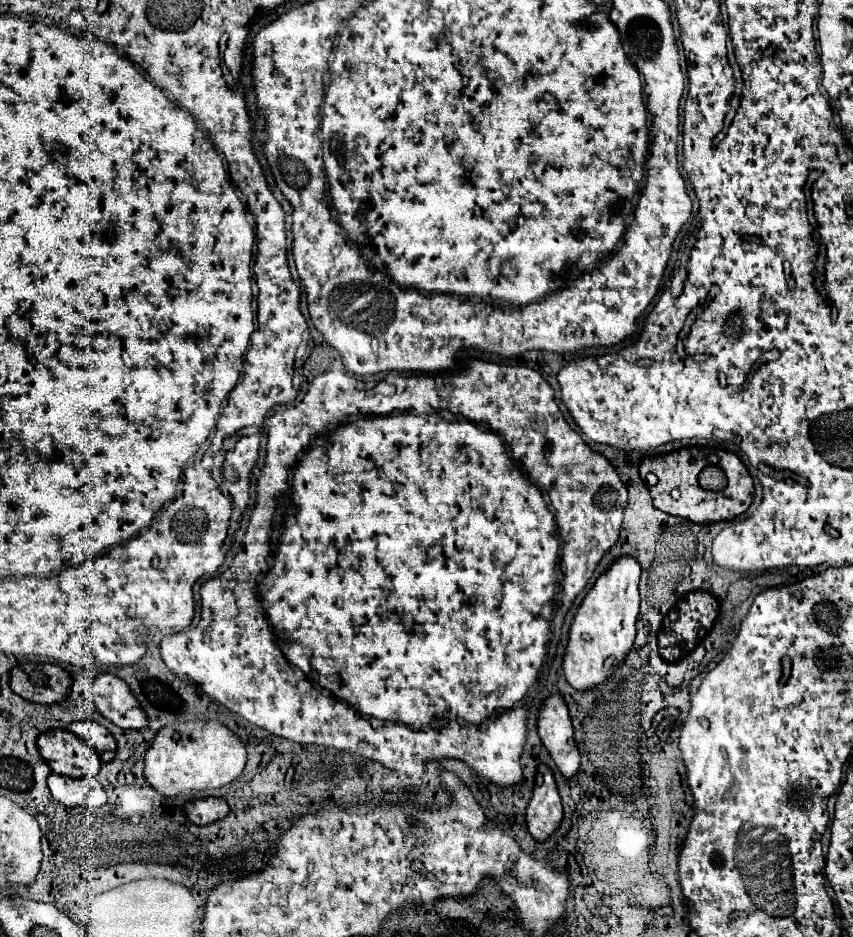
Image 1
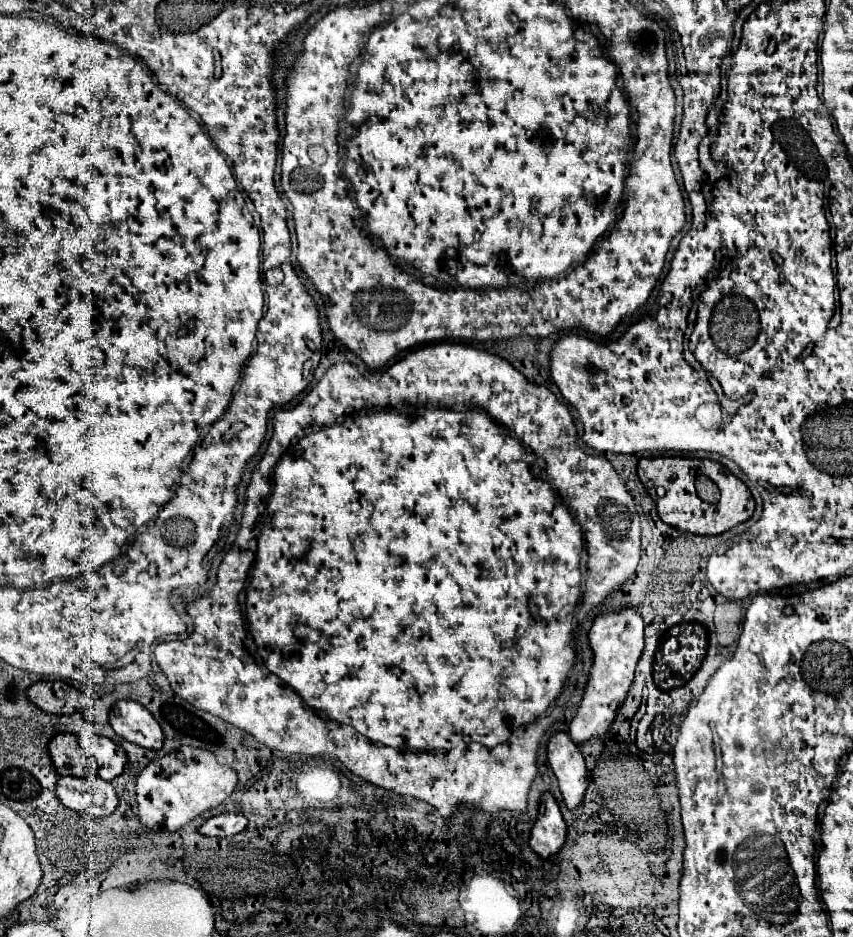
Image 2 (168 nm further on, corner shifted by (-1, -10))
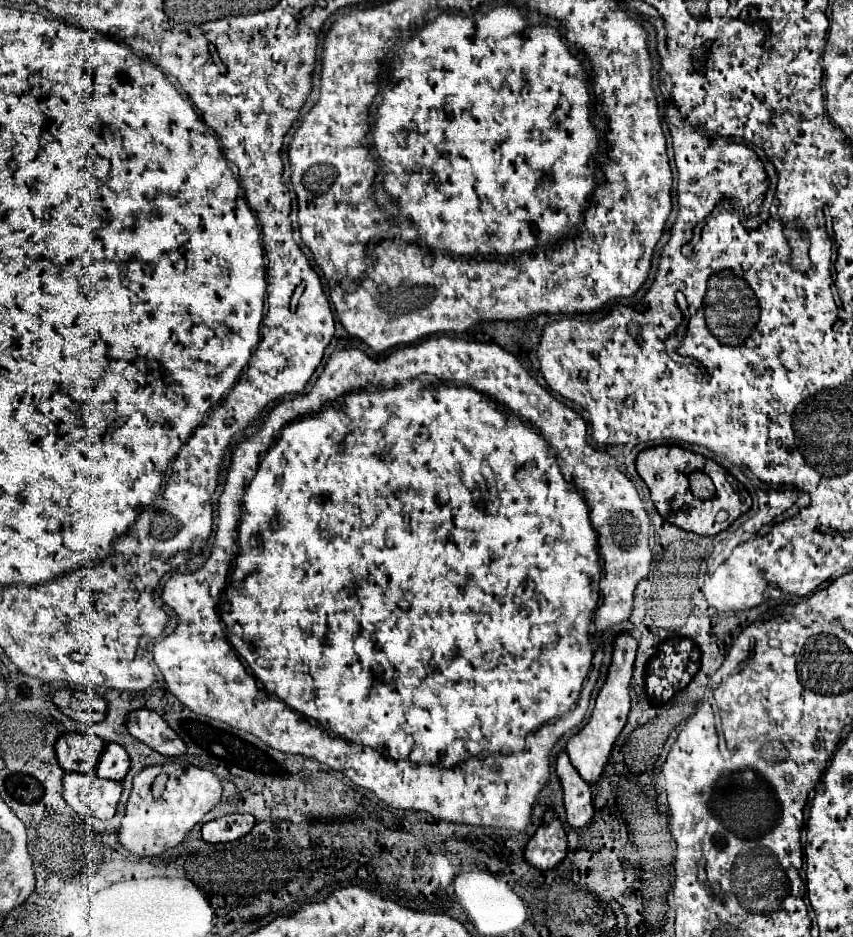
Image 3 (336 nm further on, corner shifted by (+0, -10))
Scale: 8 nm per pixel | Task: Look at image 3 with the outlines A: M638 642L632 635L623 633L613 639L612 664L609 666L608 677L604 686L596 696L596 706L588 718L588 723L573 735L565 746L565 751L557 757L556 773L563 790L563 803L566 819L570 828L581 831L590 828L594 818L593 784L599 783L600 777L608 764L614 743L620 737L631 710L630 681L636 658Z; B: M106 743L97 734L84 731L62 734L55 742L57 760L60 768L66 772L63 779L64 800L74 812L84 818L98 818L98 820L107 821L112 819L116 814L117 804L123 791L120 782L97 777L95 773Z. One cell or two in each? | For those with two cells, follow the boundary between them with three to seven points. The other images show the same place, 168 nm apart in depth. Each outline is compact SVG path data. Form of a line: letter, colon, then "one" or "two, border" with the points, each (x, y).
A: two, border (565, 750), (571, 765), (591, 786)
B: two, border (66, 772), (80, 772), (94, 772)

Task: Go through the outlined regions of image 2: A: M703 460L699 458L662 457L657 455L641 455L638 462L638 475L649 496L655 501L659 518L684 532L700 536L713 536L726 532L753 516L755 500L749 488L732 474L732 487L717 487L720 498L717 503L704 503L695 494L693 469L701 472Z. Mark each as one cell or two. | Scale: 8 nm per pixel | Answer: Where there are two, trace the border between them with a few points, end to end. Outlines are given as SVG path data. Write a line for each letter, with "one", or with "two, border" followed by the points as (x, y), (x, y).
A: one

